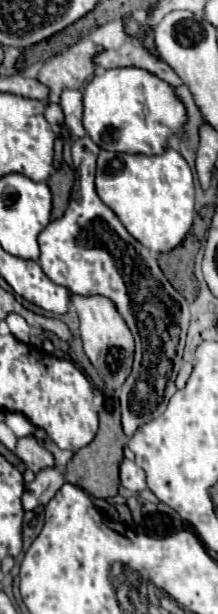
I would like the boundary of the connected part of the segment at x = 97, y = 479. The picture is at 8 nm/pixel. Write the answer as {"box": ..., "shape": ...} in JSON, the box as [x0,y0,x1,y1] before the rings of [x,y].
{"box":[67,397,127,499],"shape":[[[107,397],[101,413],[99,413],[99,431],[95,439],[81,447],[73,459],[67,463],[67,481],[73,485],[83,487],[89,495],[99,497],[99,499],[109,499],[117,495],[119,487],[119,463],[123,459],[123,447],[127,443],[127,437],[121,429],[121,415],[117,409],[117,399]]]}

